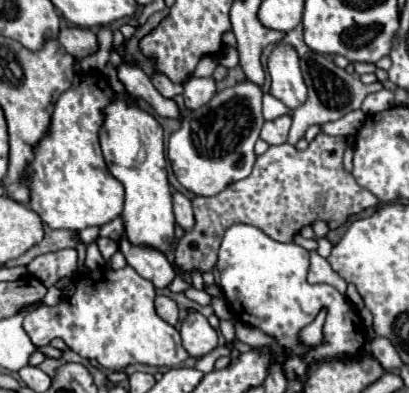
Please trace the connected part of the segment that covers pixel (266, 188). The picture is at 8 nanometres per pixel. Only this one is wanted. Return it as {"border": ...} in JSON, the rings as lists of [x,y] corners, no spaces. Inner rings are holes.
{"border":[[[319,133],[305,151],[297,151],[293,145],[271,145],[263,155],[257,157],[253,173],[247,179],[241,179],[237,183],[231,183],[227,189],[223,189],[219,195],[213,197],[195,197],[193,199],[193,211],[195,211],[195,227],[187,231],[177,247],[175,247],[175,263],[181,267],[181,271],[211,271],[217,263],[217,249],[221,245],[221,237],[225,235],[225,229],[229,229],[235,223],[247,223],[259,227],[263,233],[267,233],[275,241],[291,243],[293,235],[299,233],[305,225],[313,225],[317,219],[323,219],[329,223],[331,229],[339,227],[347,221],[349,215],[355,215],[367,207],[375,207],[379,201],[373,193],[359,187],[355,177],[343,169],[343,151],[347,143],[345,137],[329,137]]]}

